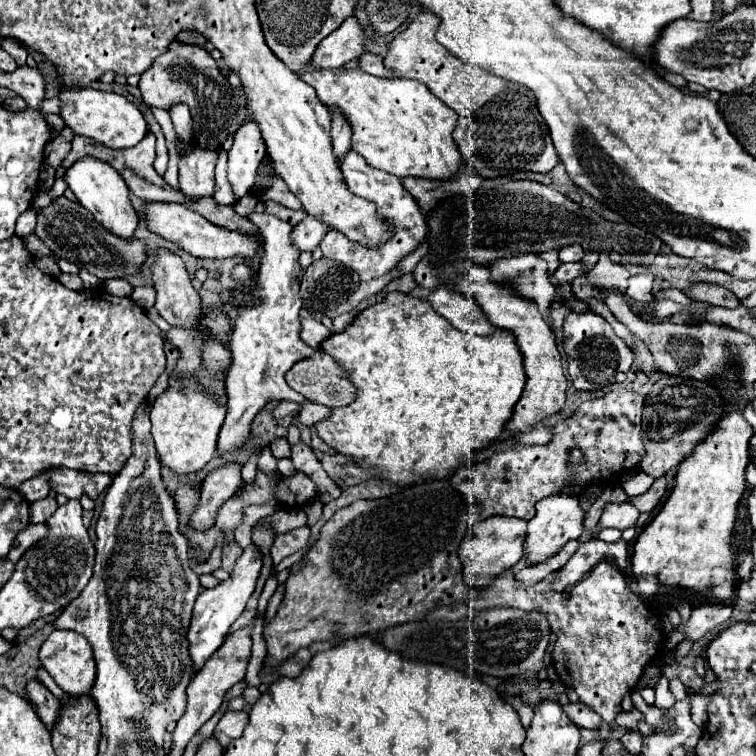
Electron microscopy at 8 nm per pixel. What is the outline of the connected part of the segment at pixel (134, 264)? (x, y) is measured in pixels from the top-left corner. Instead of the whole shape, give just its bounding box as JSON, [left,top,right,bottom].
[33,197,147,279]

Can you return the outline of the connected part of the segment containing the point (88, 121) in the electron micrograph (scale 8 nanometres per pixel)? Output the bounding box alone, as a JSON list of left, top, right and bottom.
[59,87,147,149]

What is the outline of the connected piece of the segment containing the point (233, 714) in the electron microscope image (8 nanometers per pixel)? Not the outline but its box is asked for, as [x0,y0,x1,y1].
[213,711,249,751]

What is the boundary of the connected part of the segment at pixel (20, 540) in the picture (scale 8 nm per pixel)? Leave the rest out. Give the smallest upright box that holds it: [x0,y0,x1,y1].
[7,525,47,563]

